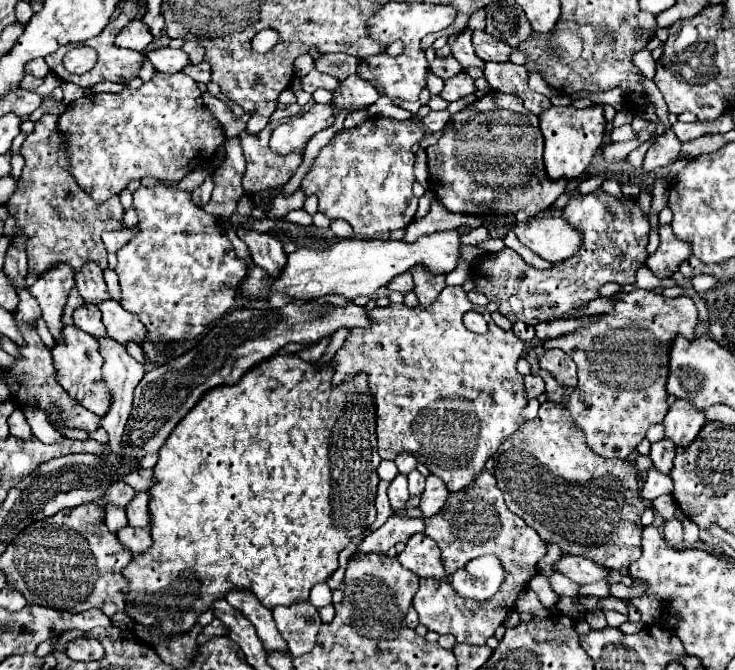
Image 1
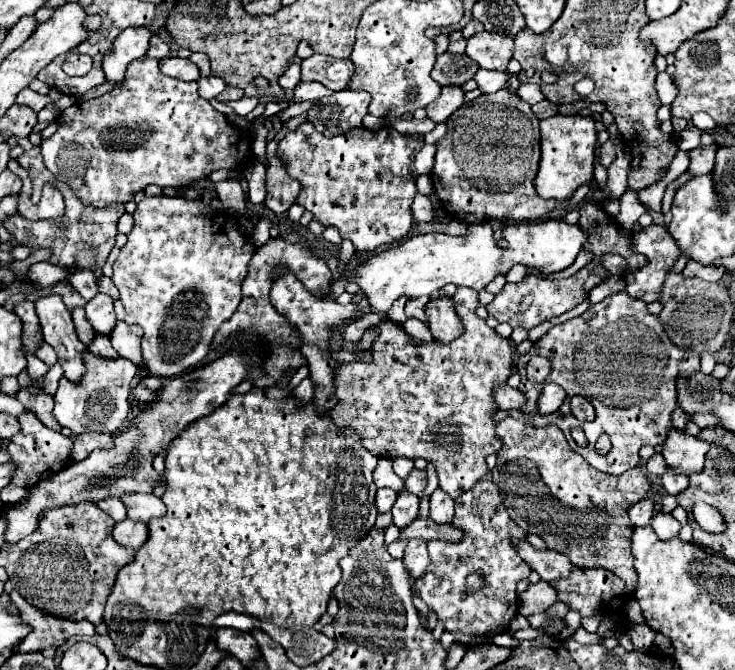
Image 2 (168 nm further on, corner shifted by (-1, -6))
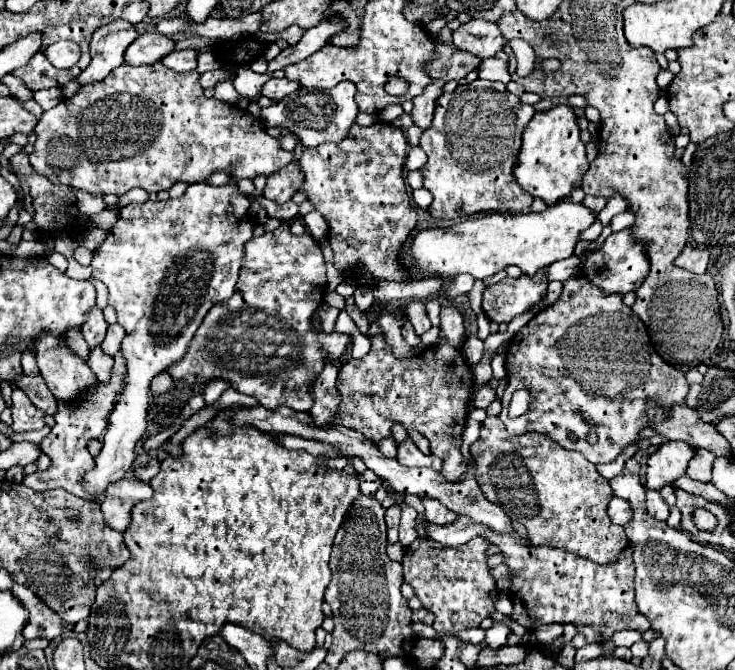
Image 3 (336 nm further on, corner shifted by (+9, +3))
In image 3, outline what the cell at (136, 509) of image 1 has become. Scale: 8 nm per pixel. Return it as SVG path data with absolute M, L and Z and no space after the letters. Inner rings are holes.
M117 480L107 486L107 496L115 498L131 498L135 502L149 500L153 496L153 490L147 482L137 482L137 480Z

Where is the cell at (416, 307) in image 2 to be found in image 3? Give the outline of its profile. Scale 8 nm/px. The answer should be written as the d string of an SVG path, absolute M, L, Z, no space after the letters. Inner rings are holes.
M413 300L405 306L401 306L401 312L411 320L417 336L421 336L423 332L427 332L431 328L431 322L429 322L429 316L427 316L427 310L425 310L425 304L421 300Z

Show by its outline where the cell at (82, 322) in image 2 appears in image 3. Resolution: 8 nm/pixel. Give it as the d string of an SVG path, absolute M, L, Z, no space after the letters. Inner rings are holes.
M69 328L69 332L67 332L67 344L69 344L69 348L71 348L73 352L77 352L81 358L87 358L89 346L87 346L83 334L79 332L79 328Z

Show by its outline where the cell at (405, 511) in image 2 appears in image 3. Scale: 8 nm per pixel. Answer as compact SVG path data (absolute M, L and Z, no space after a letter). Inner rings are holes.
M393 504L391 508L387 508L387 514L385 514L385 522L387 522L387 532L389 532L389 544L397 542L399 518L401 518L401 506L399 506L399 504Z

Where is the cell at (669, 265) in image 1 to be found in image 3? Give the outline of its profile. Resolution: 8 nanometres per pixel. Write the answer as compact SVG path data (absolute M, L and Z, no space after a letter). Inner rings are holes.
M631 228L615 232L605 240L601 250L587 254L587 264L583 266L583 276L589 278L589 282L597 284L607 294L613 294L613 292L625 294L625 292L637 290L649 274L649 258L647 258L645 246L647 246L645 242L633 238Z

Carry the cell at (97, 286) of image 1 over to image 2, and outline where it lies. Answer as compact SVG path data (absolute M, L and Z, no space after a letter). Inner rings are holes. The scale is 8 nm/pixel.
M97 293L91 301L87 301L85 317L97 335L111 335L117 323L113 311L113 299L109 295Z

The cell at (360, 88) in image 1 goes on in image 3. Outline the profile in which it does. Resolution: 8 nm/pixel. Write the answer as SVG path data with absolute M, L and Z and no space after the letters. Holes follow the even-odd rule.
M341 82L331 90L299 88L297 92L285 96L279 104L263 108L261 114L263 114L263 120L267 126L289 128L307 148L319 146L323 142L341 142L359 112L357 102L355 102L355 92L357 90L355 90L353 82Z

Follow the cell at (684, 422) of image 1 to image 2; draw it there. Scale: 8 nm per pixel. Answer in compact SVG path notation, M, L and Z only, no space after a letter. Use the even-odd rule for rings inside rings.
M673 429L669 431L669 437L663 443L661 453L667 461L667 467L673 469L673 473L693 475L703 471L707 451L709 451L709 443L697 441L697 437L685 435L683 431Z

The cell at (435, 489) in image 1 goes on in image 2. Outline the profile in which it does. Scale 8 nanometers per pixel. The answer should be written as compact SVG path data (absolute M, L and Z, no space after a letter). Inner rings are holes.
M437 489L431 495L429 507L431 507L431 519L435 523L451 523L453 521L453 499L443 489Z

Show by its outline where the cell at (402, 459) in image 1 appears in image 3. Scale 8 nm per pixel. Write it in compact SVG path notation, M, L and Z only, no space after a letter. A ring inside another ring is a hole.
M383 438L379 444L377 444L379 452L387 458L397 458L397 442L393 438Z

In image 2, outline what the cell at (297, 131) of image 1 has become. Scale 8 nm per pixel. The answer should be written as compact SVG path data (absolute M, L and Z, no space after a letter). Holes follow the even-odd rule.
M303 123L301 127L297 127L297 131L287 133L279 143L279 153L285 153L289 157L287 173L303 185L297 203L311 211L313 219L317 219L319 223L339 229L341 237L349 239L355 245L357 253L375 251L379 245L387 245L409 235L413 225L411 203L417 195L411 163L417 149L419 139L401 135L391 127L383 127L379 131L359 127L347 131L345 135L327 139L325 135L315 131L311 123Z

